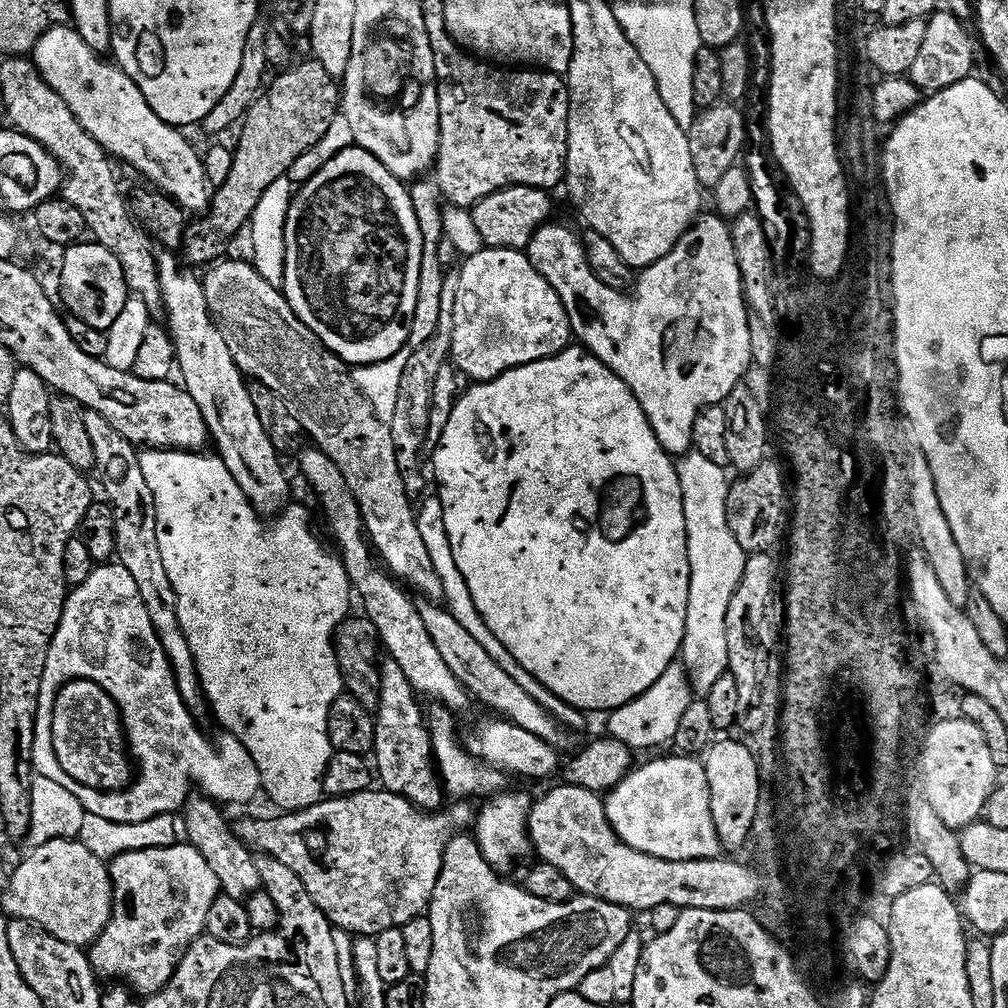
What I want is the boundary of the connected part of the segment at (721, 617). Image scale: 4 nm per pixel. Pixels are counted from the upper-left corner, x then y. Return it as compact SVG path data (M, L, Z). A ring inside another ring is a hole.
M692 450L677 461L686 519L687 554L690 558L690 602L687 604L686 634L682 663L696 698L706 698L718 680L729 673L726 614L741 584L748 554L742 550L728 527L726 502L730 482L721 465Z

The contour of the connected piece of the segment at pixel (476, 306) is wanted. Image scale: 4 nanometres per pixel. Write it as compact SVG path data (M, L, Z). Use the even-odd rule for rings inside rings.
M485 247L483 252L467 257L459 265L458 298L454 298L454 342L451 363L469 381L497 380L504 372L556 356L569 347L572 327L558 294L538 274L523 251Z

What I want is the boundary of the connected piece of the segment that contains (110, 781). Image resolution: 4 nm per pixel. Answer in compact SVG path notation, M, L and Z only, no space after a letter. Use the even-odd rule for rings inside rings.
M72 680L64 685L58 694L52 719L52 749L62 766L62 770L76 774L76 780L87 788L99 792L118 792L129 787L134 779L134 764L130 759L130 749L124 735L124 719L120 717L120 708L112 701L110 694L89 680Z

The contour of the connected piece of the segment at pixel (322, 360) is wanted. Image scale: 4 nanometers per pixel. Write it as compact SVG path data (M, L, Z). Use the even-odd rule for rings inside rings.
M228 260L217 263L211 269L212 272L207 277L203 277L202 283L204 286L204 293L206 294L206 302L208 309L212 315L212 321L218 326L218 330L222 334L222 338L226 342L226 347L230 350L230 358L234 358L234 362L240 367L241 372L249 381L266 386L270 390L274 390L274 394L281 396L287 404L292 405L293 409L298 413L305 433L310 437L311 443L315 447L321 448L326 455L334 462L334 466L338 466L338 470L342 470L342 478L346 478L346 486L350 486L350 490L354 494L354 498L360 507L360 513L364 519L364 531L373 547L377 551L382 550L422 550L426 544L424 536L420 533L420 528L416 525L416 514L412 510L413 499L409 496L402 474L398 470L398 457L394 454L394 438L392 437L392 430L389 425L384 424L378 418L378 414L374 414L374 410L370 406L368 399L362 395L358 390L358 386L352 380L352 374L349 365L345 364L339 356L326 347L323 342L314 334L314 330L310 330L306 325L300 321L294 314L294 310L290 306L290 302L284 297L283 291L279 287L276 288L271 279L257 270L251 263L248 264L244 260Z

